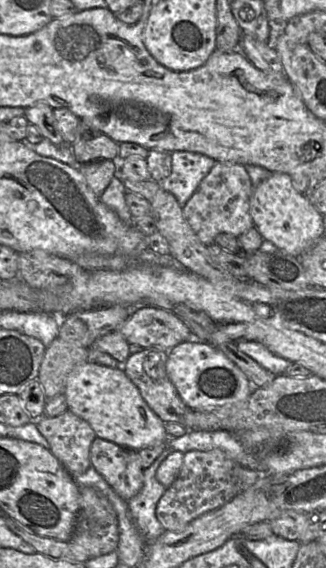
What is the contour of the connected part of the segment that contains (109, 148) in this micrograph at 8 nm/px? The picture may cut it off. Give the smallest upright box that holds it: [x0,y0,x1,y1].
[70,134,119,163]

